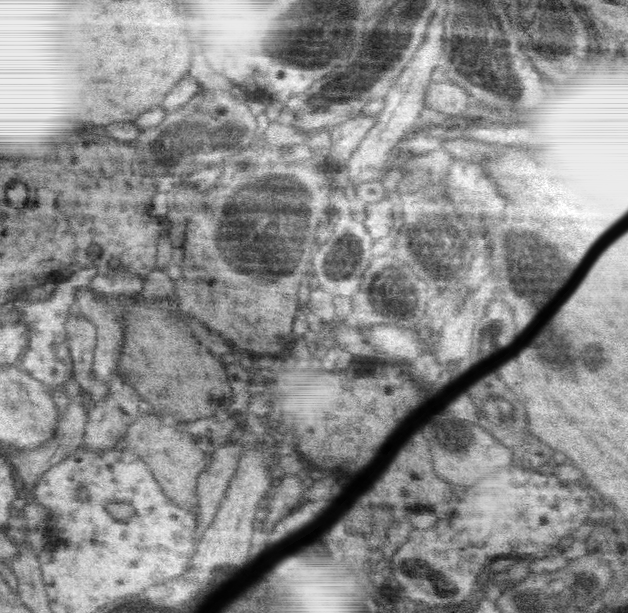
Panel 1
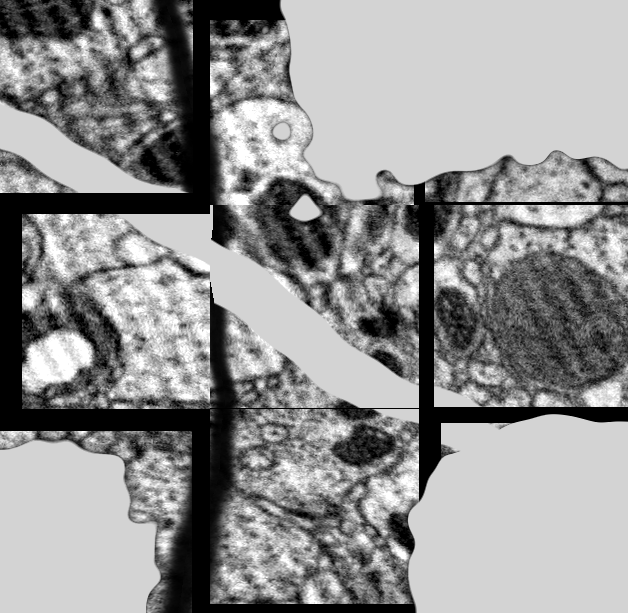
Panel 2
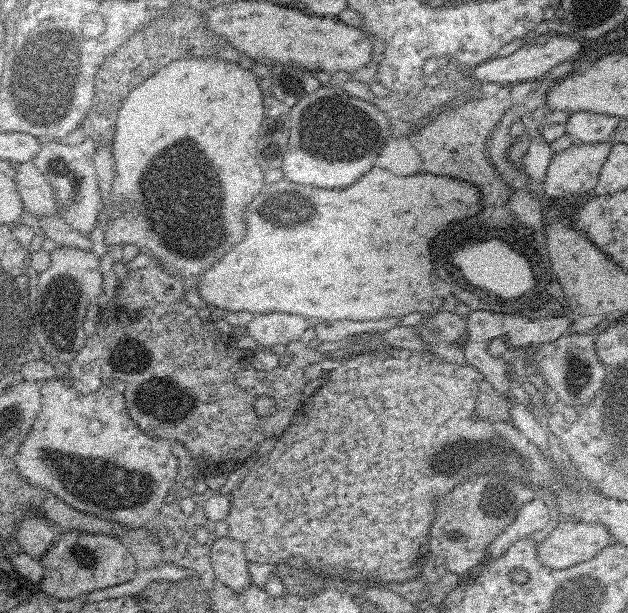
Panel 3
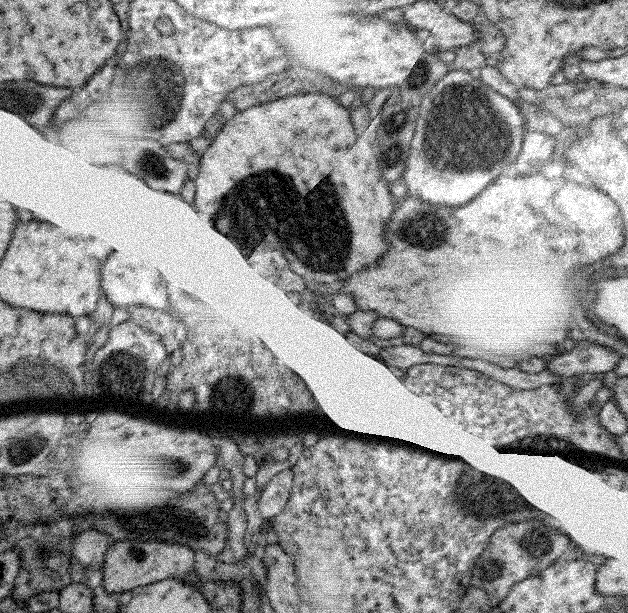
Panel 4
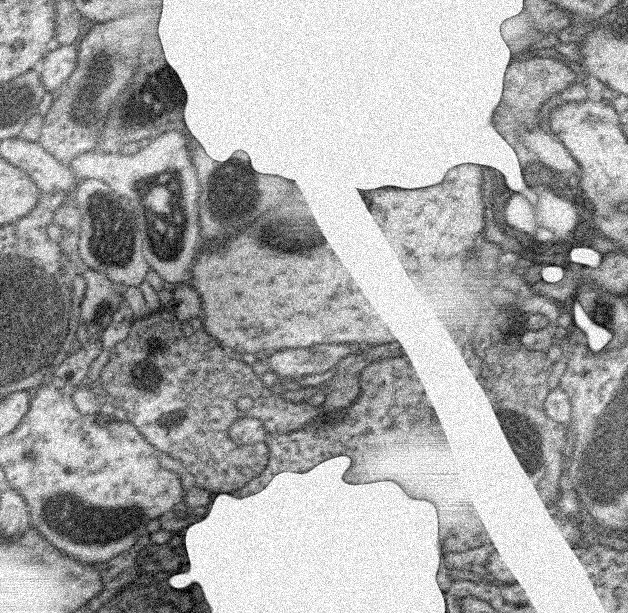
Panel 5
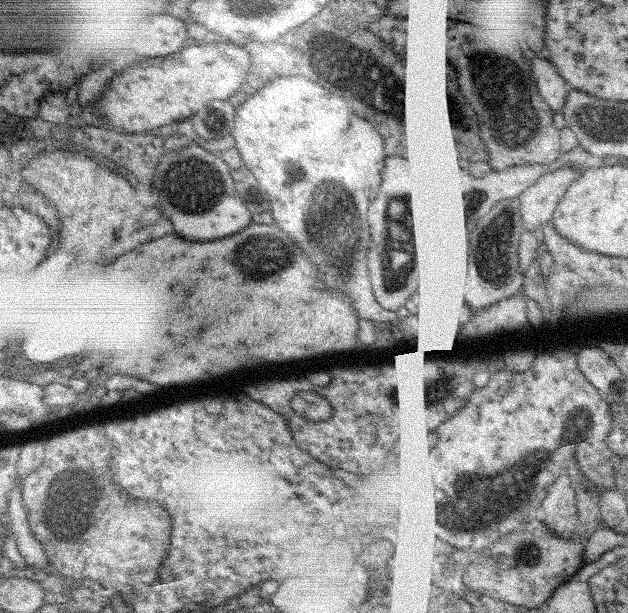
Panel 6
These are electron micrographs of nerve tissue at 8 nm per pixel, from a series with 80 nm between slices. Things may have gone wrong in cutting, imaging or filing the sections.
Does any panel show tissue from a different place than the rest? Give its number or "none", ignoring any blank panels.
1

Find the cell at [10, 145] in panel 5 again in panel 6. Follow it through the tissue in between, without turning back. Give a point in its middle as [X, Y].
[536, 204]

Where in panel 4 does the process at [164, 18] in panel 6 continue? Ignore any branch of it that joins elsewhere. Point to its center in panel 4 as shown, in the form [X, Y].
[426, 15]

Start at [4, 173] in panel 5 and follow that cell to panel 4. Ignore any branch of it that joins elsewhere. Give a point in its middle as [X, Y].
[55, 268]

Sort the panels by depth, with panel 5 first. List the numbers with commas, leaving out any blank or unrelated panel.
5, 6, 2, 3, 4

